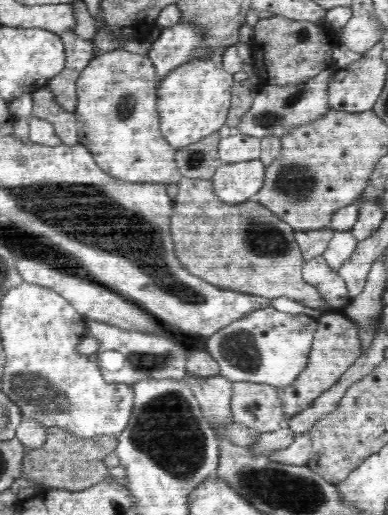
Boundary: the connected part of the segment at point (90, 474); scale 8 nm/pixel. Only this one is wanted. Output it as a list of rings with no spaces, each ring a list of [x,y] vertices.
[[[50,427],[46,442],[38,449],[25,448],[22,460],[22,475],[32,483],[46,485],[51,489],[79,491],[96,485],[109,475],[105,457],[118,445],[119,435],[100,435],[81,439],[60,427]]]

